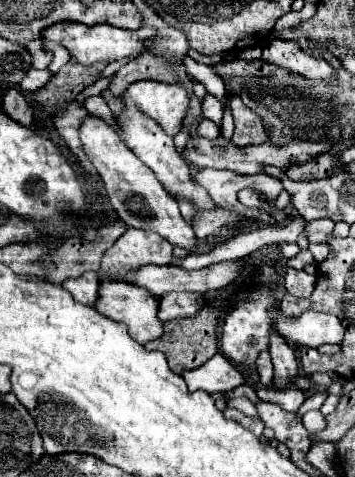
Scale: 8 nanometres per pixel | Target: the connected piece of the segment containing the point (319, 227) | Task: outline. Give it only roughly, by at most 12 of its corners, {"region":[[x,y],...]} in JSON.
{"region":[[330,219],[306,223],[304,233],[332,233]]}

